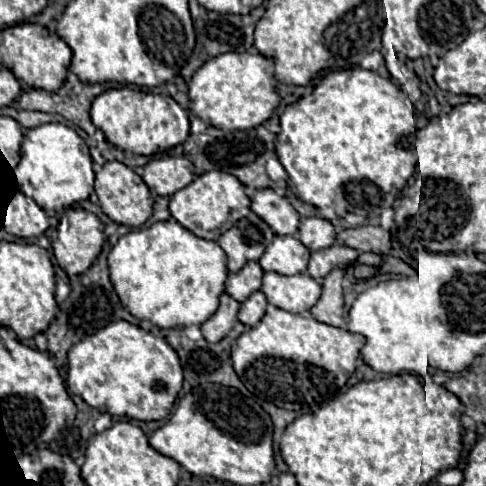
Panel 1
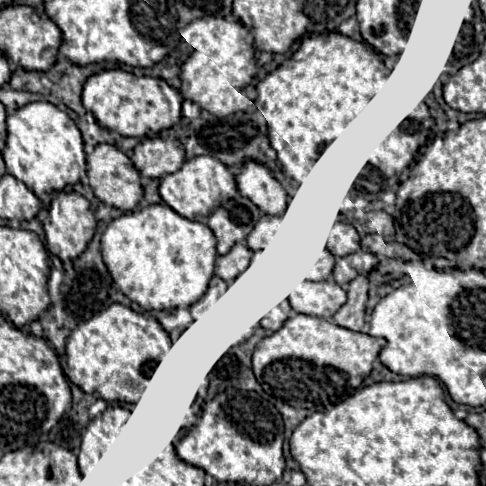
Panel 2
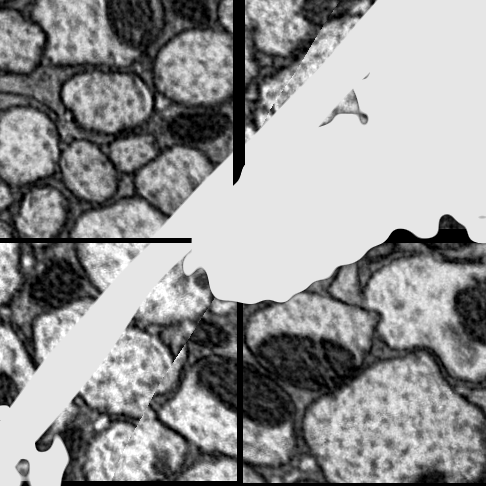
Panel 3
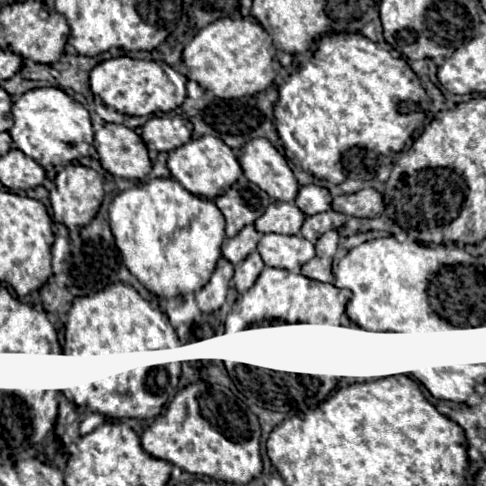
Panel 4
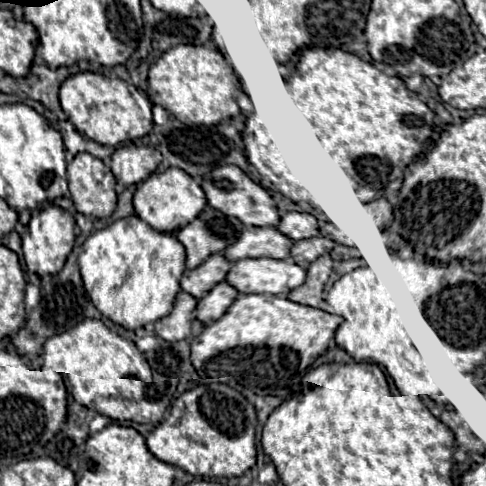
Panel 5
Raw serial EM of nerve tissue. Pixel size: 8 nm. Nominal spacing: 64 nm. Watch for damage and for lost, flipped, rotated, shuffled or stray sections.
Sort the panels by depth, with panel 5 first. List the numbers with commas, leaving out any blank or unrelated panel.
5, 4, 2, 1, 3

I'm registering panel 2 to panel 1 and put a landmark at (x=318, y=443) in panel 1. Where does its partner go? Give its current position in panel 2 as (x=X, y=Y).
(x=329, y=439)

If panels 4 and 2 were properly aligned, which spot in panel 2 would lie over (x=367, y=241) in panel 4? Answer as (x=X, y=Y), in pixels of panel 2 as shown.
(x=399, y=286)

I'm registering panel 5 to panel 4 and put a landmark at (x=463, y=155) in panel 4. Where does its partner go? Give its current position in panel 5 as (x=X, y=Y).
(x=477, y=168)

